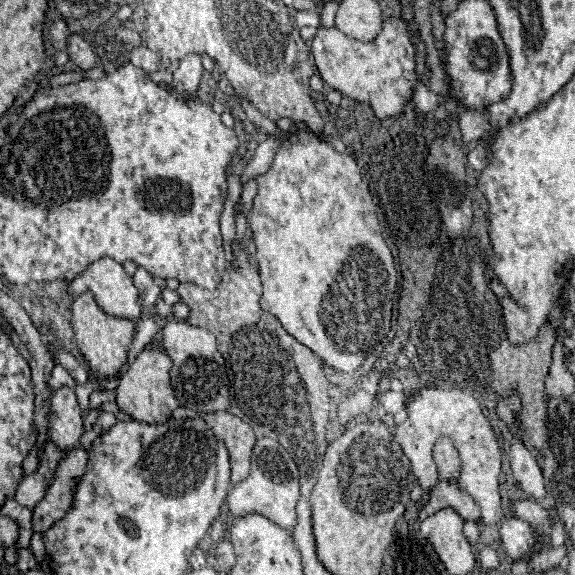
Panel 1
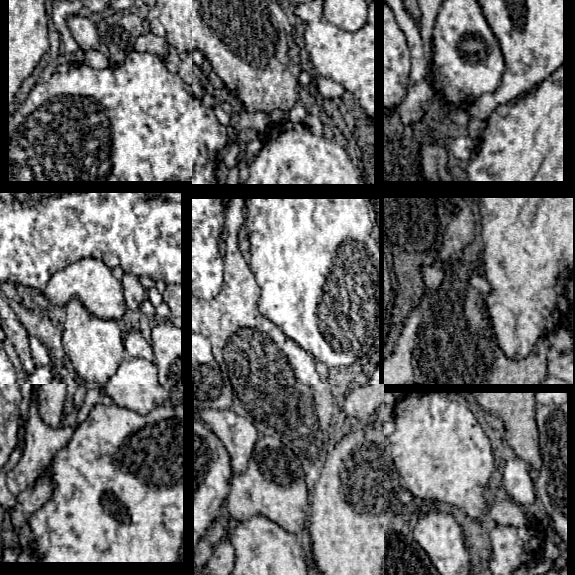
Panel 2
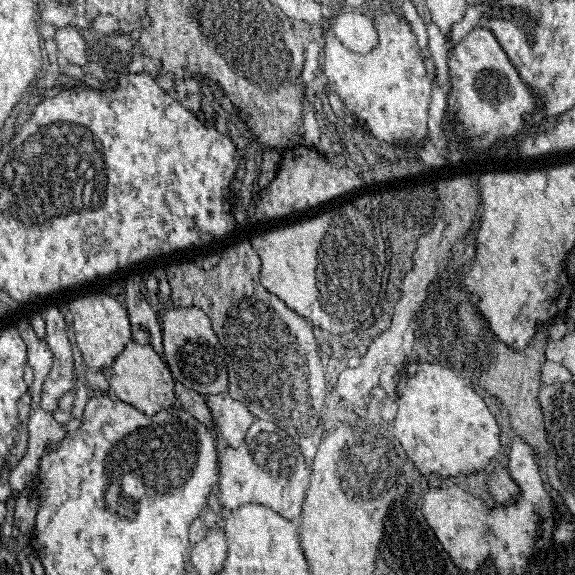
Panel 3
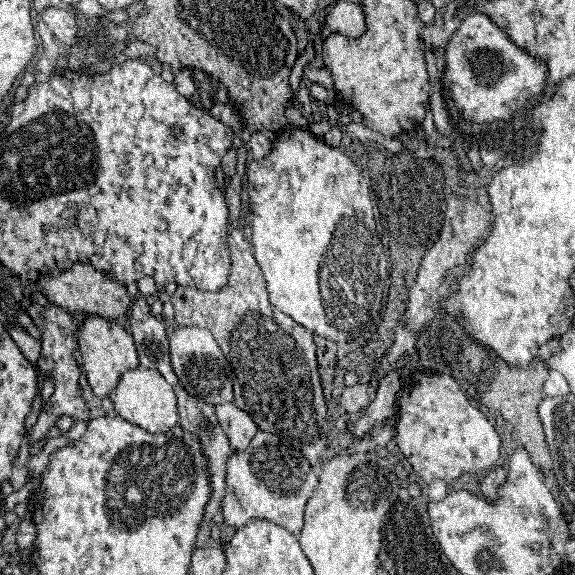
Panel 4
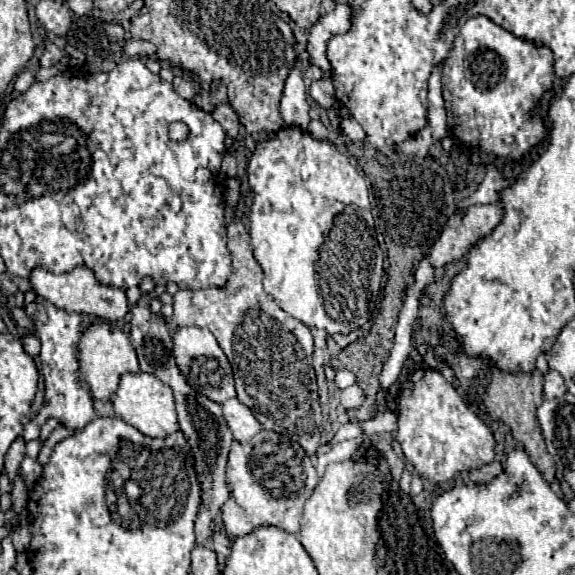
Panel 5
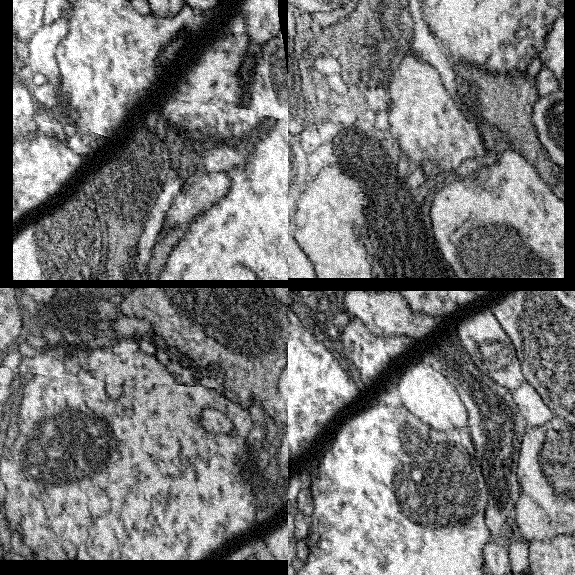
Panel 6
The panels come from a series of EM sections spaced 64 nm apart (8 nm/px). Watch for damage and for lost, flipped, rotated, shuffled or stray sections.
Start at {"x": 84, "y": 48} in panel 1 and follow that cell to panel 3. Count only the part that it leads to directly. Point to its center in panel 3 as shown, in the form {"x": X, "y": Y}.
{"x": 70, "y": 44}

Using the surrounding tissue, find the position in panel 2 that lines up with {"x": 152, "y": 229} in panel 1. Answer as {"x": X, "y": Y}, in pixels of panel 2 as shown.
{"x": 140, "y": 230}

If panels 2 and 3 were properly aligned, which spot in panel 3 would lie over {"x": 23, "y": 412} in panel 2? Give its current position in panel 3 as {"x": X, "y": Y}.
{"x": 27, "y": 404}

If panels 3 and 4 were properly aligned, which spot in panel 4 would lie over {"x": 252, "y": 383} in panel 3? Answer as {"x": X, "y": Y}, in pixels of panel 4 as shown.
{"x": 256, "y": 397}

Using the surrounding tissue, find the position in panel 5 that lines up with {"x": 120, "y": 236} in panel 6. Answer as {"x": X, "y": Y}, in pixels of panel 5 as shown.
{"x": 397, "y": 260}

